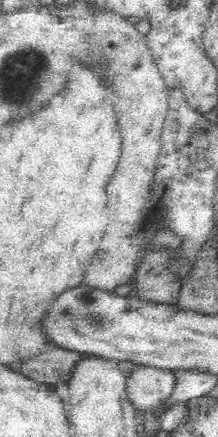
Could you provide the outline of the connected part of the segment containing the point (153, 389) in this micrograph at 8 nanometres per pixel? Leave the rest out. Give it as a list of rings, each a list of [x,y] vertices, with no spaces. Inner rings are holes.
[[[143,365],[136,366],[126,381],[126,392],[135,409],[152,415],[167,405],[177,382],[172,371]]]

